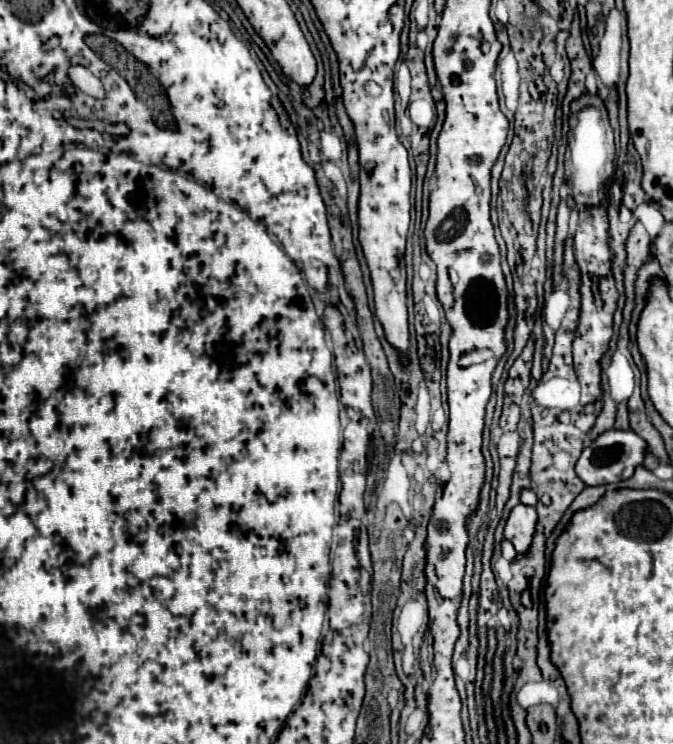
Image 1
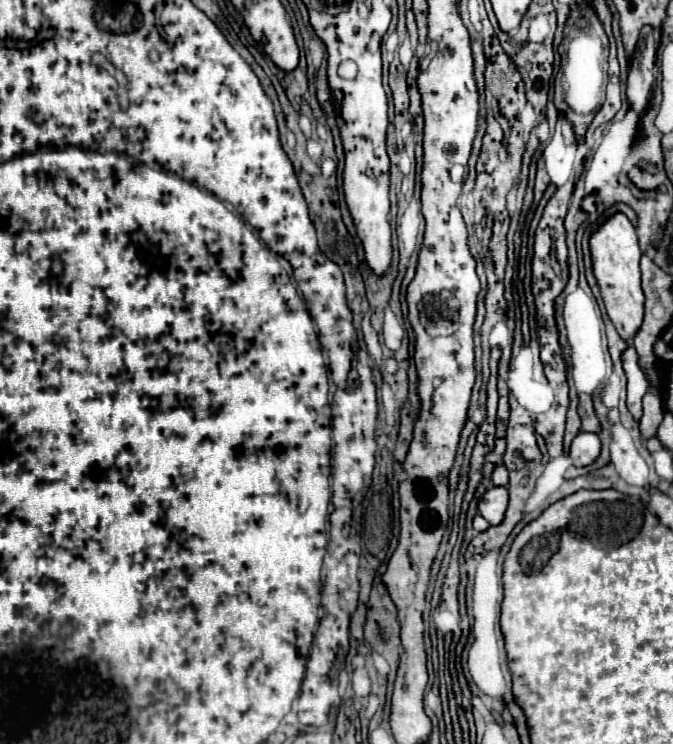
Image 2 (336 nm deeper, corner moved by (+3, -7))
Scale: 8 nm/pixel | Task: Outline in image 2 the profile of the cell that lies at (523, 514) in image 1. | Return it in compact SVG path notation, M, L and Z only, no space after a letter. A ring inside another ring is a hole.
M490 488L480 504L478 504L478 512L492 524L498 526L504 522L506 518L506 510L508 510L508 488Z

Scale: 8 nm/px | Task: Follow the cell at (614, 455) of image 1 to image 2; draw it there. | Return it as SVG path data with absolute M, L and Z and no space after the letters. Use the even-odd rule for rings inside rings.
M580 432L570 446L570 458L574 466L590 466L602 450L602 440L598 434L592 432Z

